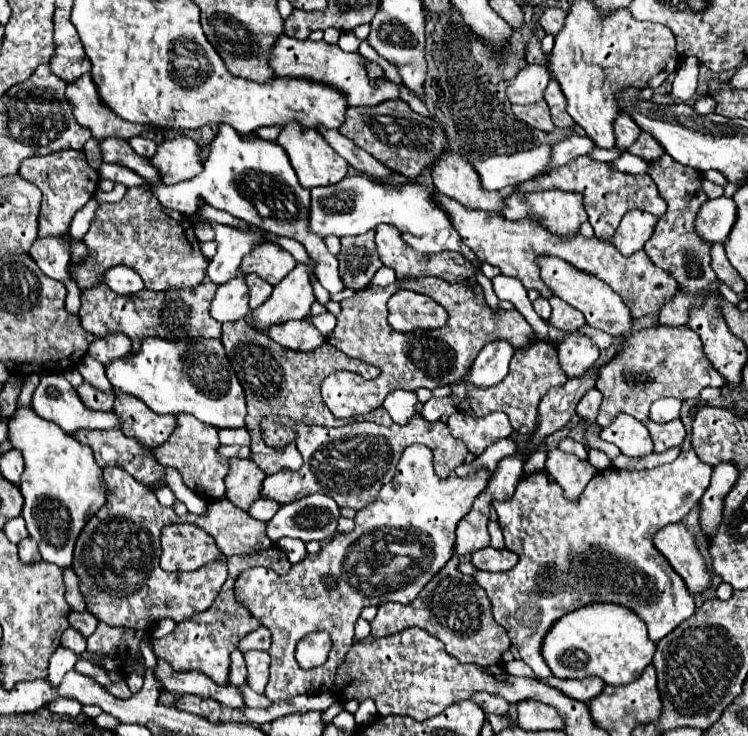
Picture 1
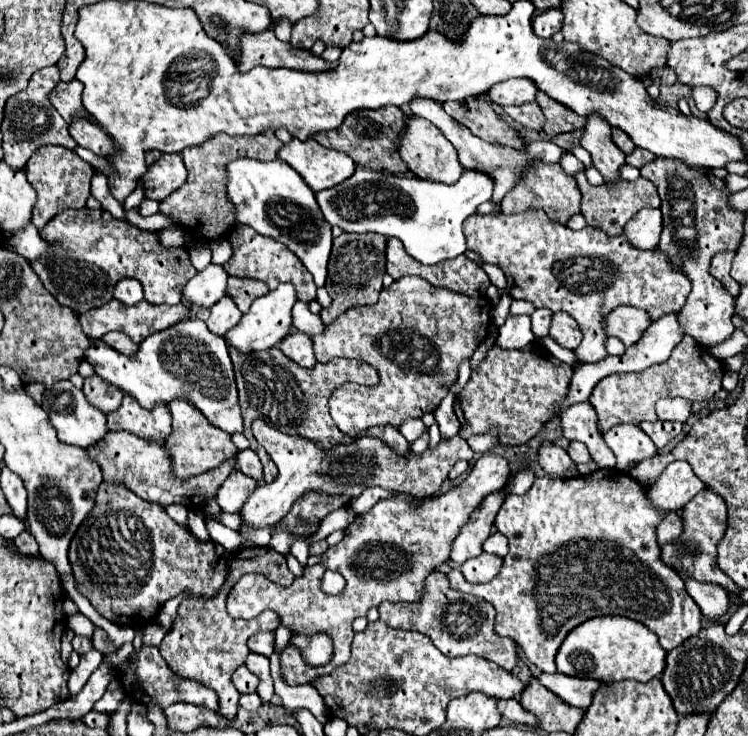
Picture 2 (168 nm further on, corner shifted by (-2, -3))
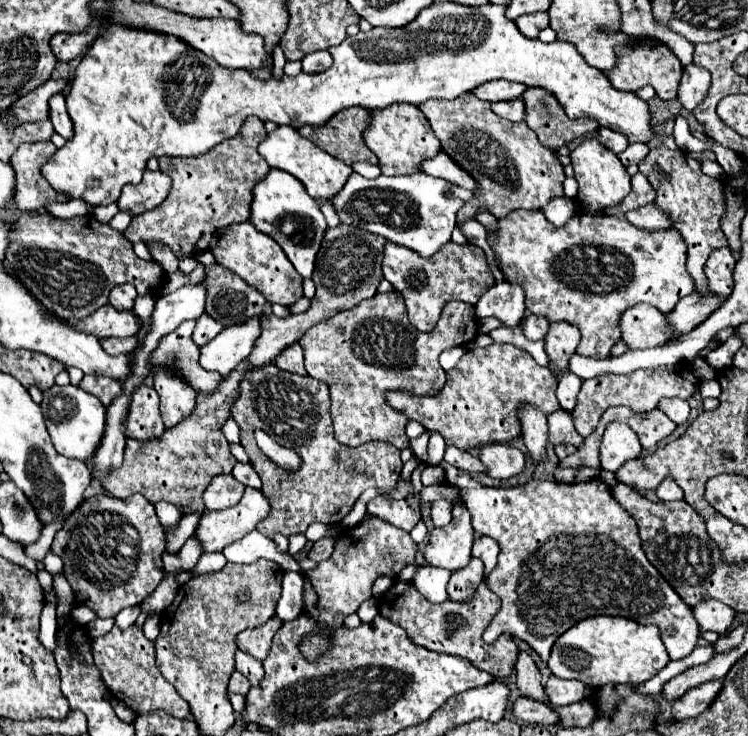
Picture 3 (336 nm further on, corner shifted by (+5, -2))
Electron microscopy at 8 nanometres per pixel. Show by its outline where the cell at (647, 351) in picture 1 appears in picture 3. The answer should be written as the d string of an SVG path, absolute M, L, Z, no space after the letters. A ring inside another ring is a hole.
M687 362L677 364L673 368L647 368L647 370L631 372L631 374L607 374L607 376L583 380L579 400L577 400L577 406L573 410L575 428L583 438L587 438L595 430L601 414L609 406L627 406L633 412L645 414L645 412L655 410L659 400L665 396L677 396L677 398L689 400L699 390L699 384L701 384L701 380L693 374L693 370Z

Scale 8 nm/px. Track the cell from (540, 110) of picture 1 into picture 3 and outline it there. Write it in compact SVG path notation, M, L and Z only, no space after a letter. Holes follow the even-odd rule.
M521 98L509 100L509 102L495 102L495 104L491 104L491 110L497 116L501 116L505 120L511 120L511 122L525 120L525 104L523 104Z

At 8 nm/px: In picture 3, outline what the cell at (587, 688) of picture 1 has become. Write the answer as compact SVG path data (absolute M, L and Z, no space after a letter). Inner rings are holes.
M549 676L545 692L553 704L565 706L565 704L575 704L575 702L583 700L587 686L579 680L563 680L557 676Z

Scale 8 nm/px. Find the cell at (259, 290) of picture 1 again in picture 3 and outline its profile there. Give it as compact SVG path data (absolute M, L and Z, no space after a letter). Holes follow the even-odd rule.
M219 264L205 268L207 276L203 284L207 286L207 304L205 312L215 320L221 320L223 326L243 324L249 316L257 316L263 312L265 298L245 280L237 278L227 268Z

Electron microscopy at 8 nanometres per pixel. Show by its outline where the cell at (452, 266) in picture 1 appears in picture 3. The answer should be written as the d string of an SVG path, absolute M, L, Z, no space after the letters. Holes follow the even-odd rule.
M449 242L447 248L441 248L437 256L431 260L421 260L409 248L401 248L399 244L385 244L383 258L383 278L393 284L405 296L407 314L411 324L421 332L431 332L443 310L443 304L449 300L461 300L467 304L477 304L477 300L495 284L495 278L487 266L485 252L479 246L459 246Z

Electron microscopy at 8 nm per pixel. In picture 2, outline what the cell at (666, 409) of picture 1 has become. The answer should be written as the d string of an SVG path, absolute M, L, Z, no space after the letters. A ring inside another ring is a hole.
M660 399L656 403L656 413L664 421L686 423L692 413L692 403L688 399Z

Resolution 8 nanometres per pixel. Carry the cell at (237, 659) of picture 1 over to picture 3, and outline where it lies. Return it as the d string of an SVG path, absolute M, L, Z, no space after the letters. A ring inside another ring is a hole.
M235 670L231 674L231 678L229 678L229 692L237 692L237 694L243 694L245 696L245 692L249 692L249 688L251 688L249 680L241 672Z

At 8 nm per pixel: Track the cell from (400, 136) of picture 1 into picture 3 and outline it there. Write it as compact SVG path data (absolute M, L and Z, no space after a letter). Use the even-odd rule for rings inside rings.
M345 108L345 112L337 112L329 124L321 128L301 128L299 134L309 138L315 146L323 148L335 158L341 158L347 164L353 162L369 162L379 164L377 156L365 146L363 134L369 126L371 112L365 108Z

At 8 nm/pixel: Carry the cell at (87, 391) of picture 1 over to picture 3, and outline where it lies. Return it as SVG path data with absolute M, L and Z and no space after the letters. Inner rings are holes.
M85 376L79 384L85 392L97 396L101 404L107 408L119 394L121 394L121 384L113 378L103 378L103 376Z

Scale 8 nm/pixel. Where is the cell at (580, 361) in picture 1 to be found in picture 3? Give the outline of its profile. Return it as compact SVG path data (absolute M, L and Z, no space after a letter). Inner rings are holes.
M513 210L509 216L497 220L495 232L487 232L487 242L493 248L493 252L497 254L505 280L519 284L525 290L525 304L533 314L543 314L547 320L567 320L581 330L581 342L577 346L577 354L587 356L587 358L607 358L609 356L611 346L621 338L617 320L619 320L619 314L625 312L625 308L639 304L639 302L647 302L665 314L665 312L673 310L673 306L677 304L677 300L681 300L681 296L687 296L693 292L693 278L689 276L689 272L685 268L685 242L681 240L679 232L673 228L667 228L661 232L639 232L639 228L633 228L633 224L629 224L623 216L589 216L589 214L575 214L563 228L553 228L553 224L539 210Z

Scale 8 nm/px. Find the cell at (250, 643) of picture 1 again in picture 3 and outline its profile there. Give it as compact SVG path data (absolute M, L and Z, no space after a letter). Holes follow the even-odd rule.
M273 616L261 628L243 630L237 636L237 648L243 650L245 654L251 654L257 660L265 660L265 656L267 656L267 652L271 648L271 640L273 640L275 632L279 630L279 626L281 626L281 620L277 616Z

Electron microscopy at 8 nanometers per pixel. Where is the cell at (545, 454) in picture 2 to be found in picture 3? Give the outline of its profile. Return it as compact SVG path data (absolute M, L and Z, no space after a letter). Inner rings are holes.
M525 406L519 418L527 452L535 464L541 464L547 458L547 416L533 406Z

